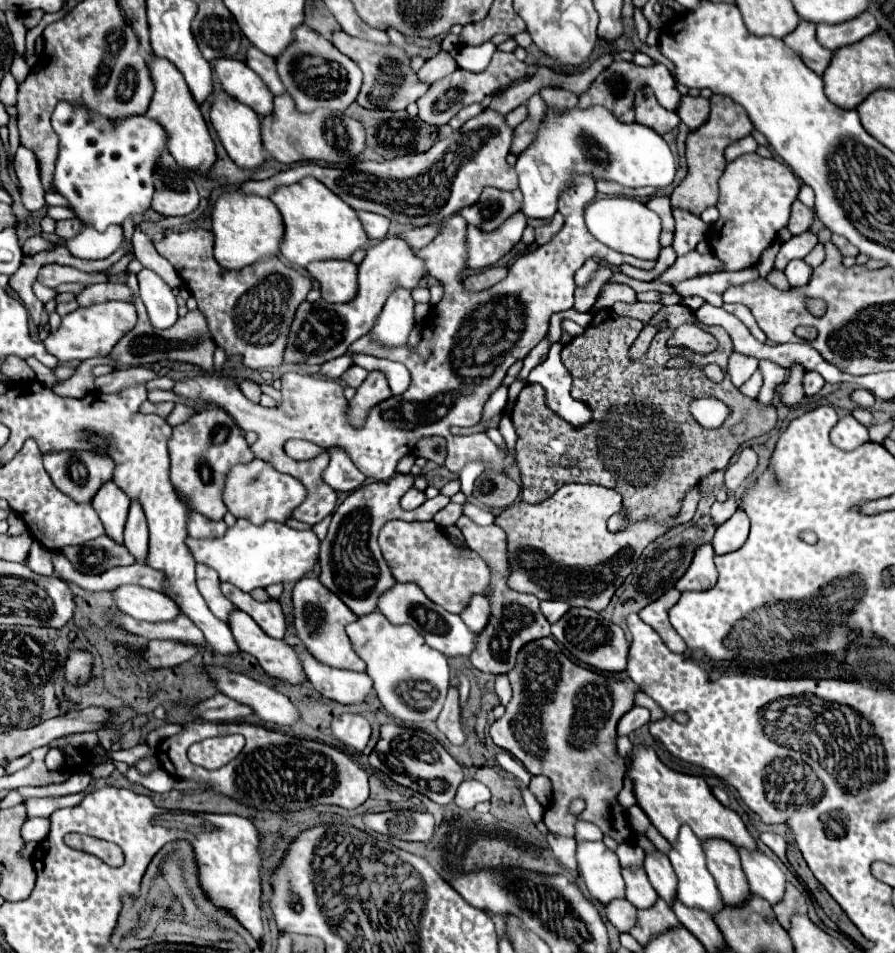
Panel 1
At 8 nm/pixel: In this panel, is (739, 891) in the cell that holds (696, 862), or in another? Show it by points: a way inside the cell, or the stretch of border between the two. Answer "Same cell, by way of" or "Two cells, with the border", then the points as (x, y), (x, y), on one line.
Two cells, with the border (701, 842), (706, 854), (708, 871), (714, 877), (717, 890), (720, 892), (725, 906)

